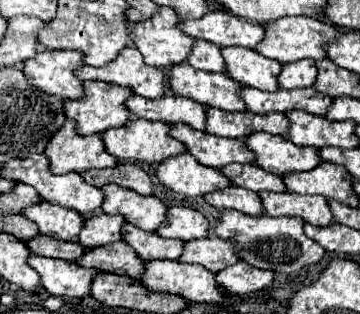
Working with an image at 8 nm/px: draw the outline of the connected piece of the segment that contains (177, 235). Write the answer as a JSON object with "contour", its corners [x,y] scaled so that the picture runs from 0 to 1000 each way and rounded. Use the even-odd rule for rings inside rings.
{"contour":[[[475,659],[464,672],[458,717],[436,729],[447,755],[481,755],[481,761],[508,761],[508,768],[575,755],[581,736],[586,736],[586,717],[575,691],[564,691],[553,672],[531,659]]]}

